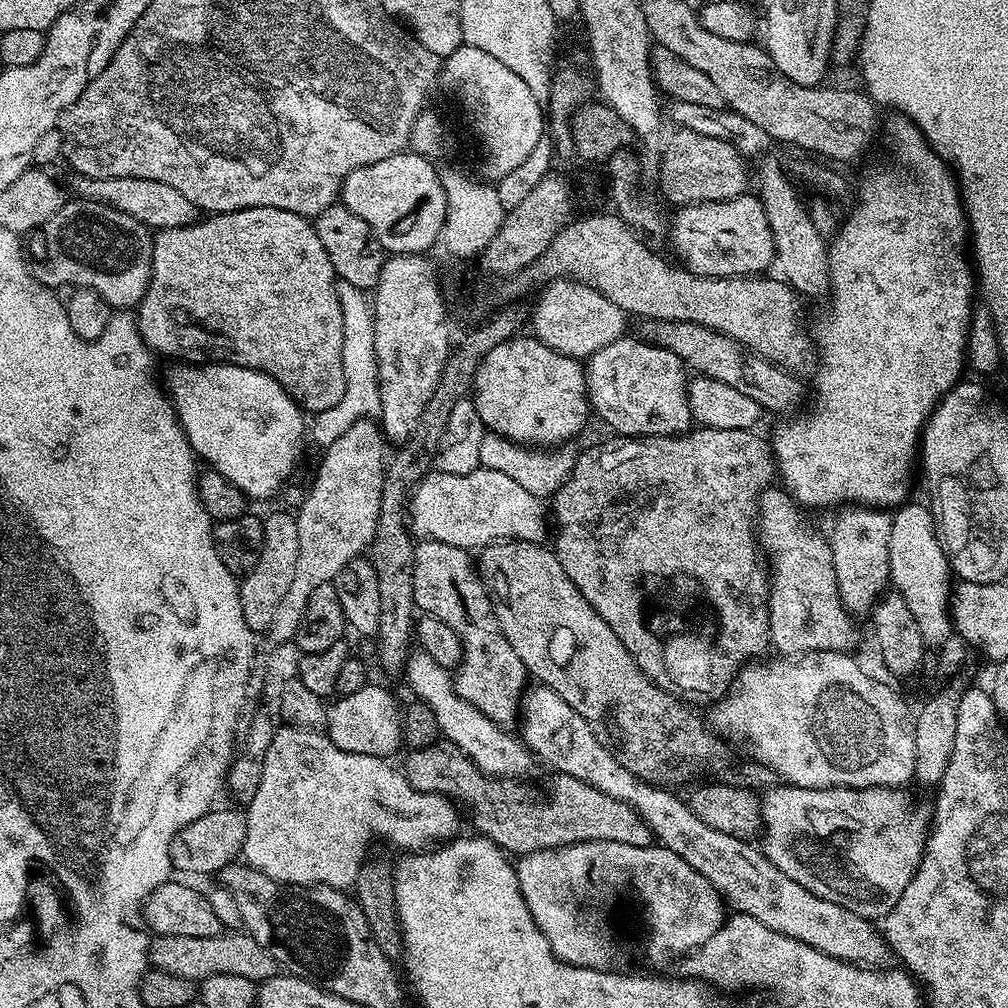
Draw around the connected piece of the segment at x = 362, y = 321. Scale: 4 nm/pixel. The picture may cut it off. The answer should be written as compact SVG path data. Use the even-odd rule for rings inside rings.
M370 306L364 308L364 316L352 316L348 310L343 314L342 370L345 371L346 392L338 406L315 413L310 422L311 441L313 438L320 448L330 446L357 420L379 415L380 384L377 381L373 310Z

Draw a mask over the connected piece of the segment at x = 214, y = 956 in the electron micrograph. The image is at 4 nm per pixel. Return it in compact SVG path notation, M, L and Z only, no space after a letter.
M221 930L210 938L156 936L148 945L148 963L157 972L178 974L178 978L197 982L210 978L210 974L239 974L241 978L259 982L278 972L277 962L268 949L258 946L243 930Z

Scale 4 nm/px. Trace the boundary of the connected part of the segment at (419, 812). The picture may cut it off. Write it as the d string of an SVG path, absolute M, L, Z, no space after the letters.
M291 726L277 727L274 738L266 750L266 758L262 766L262 782L258 786L258 794L254 794L252 801L246 805L246 842L242 853L243 863L249 864L254 870L266 874L266 878L274 878L283 884L301 884L312 886L321 884L323 888L339 888L348 890L353 887L355 876L359 867L367 859L370 849L373 847L372 839L377 836L380 840L389 840L396 848L408 848L404 850L424 850L429 847L431 840L440 836L440 824L452 824L456 820L457 805L446 796L439 796L433 792L414 790L410 786L407 775L396 768L388 765L389 761L382 756L371 756L370 754L350 754L346 750L338 750L332 739L323 731L310 728L294 728Z

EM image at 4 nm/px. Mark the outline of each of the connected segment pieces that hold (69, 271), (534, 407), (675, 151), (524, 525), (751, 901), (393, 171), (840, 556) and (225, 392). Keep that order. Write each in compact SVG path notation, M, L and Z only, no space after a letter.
M79 198L65 199L62 210L54 214L42 229L44 235L44 265L38 268L38 276L45 285L68 284L72 288L89 288L98 290L102 298L114 310L132 310L139 305L146 294L148 283L152 277L152 242L153 229L147 228L138 218L130 214L122 214L122 210L114 210L102 202L82 200Z
M524 335L502 342L502 346L494 346L494 350L482 358L471 399L489 433L505 436L508 440L525 446L563 445L587 426L588 416L590 417L585 365L577 357L558 354L558 350L550 350L550 346L541 340Z
M681 127L672 136L672 141L665 143L660 157L660 192L672 203L672 206L685 204L713 204L723 200L733 200L736 196L745 195L748 188L748 168L745 157L741 156L730 142L722 142L722 138L708 138L706 134L698 134L694 130Z
M475 468L470 474L431 471L415 488L406 509L406 523L413 537L446 542L469 550L483 550L501 540L541 543L550 532L550 512L545 501L518 486L498 470Z
M532 687L522 696L522 739L533 757L539 763L541 760L549 764L553 773L573 776L602 790L602 794L610 794L610 798L618 798L618 802L626 802L626 806L633 808L648 823L648 828L663 847L674 850L678 858L686 861L720 891L725 905L733 913L758 918L762 926L770 926L770 930L778 930L778 934L806 942L814 946L814 950L845 960L847 964L880 970L888 959L893 959L892 949L873 921L854 914L854 910L838 906L838 902L826 902L826 898L810 894L806 886L798 886L794 878L786 878L774 862L764 857L757 845L755 848L748 840L722 834L722 830L706 826L687 799L679 800L672 793L675 791L648 784L630 774L630 770L626 770L626 766L622 766L622 762L618 762L602 742L598 742L594 730L590 730L586 718L582 718L574 706L562 702L554 690Z
M411 150L354 170L344 180L338 200L370 226L374 239L388 254L427 253L427 248L437 247L446 222L446 190L442 190L437 165Z
M844 506L839 509L830 531L834 574L838 578L838 592L846 610L853 617L867 617L876 607L890 584L890 534L892 512L867 506Z
M180 362L175 366L177 368L172 368L168 372L166 395L172 402L172 409L176 411L178 422L190 442L193 453L195 453L203 463L205 460L205 462L208 463L205 465L207 465L211 471L222 474L222 478L234 482L234 486L238 486L238 490L242 490L249 501L256 502L256 500L264 500L267 496L274 495L275 492L287 482L288 475L295 470L296 463L300 460L300 451L304 448L304 438L306 442L306 416L300 405L292 401L290 394L286 394L286 390L282 390L282 386L274 377L265 372L254 370L253 368L234 366L233 364L221 364L219 362Z

